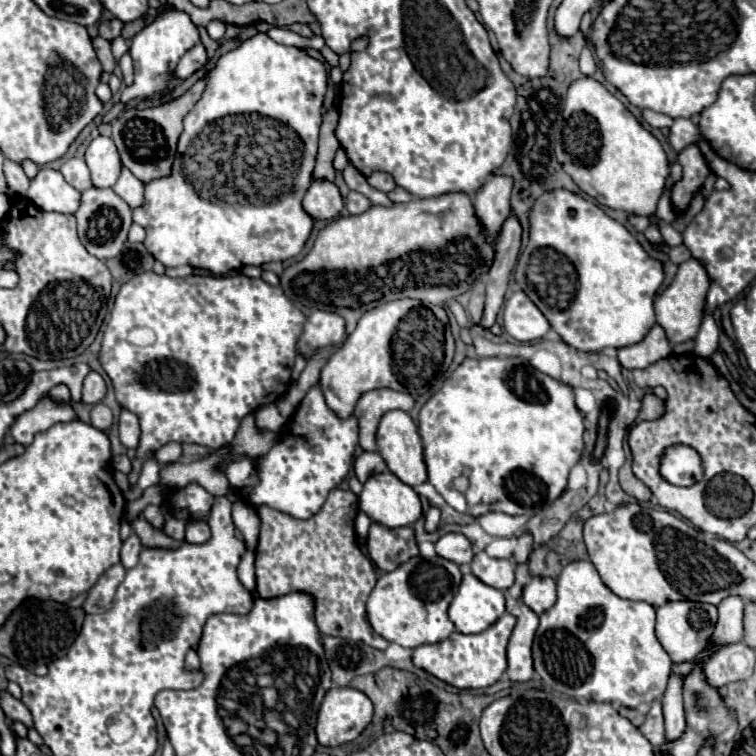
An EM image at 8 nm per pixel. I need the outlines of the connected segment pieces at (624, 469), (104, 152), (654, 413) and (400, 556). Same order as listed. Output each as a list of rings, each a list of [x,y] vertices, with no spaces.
[[[629,456],[619,470],[619,484],[629,496],[637,498],[639,502],[647,502],[651,498],[651,490],[643,482],[639,482],[639,478],[635,478],[635,474],[631,472],[631,458]]]
[[[97,136],[85,152],[85,162],[91,170],[91,182],[95,188],[111,188],[117,182],[121,158],[111,138]]]
[[[645,394],[641,400],[641,410],[637,416],[637,422],[641,420],[655,420],[663,414],[663,400],[659,400],[655,394]]]
[[[373,522],[369,528],[367,552],[375,566],[383,572],[391,572],[419,554],[413,528],[387,528],[377,522]]]

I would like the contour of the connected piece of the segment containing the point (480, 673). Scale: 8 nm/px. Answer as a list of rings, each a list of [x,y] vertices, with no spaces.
[[[505,614],[493,626],[489,626],[481,634],[461,634],[451,632],[449,638],[435,644],[423,644],[413,650],[415,666],[427,670],[439,680],[457,686],[458,689],[479,689],[495,684],[501,674],[507,670],[507,642],[515,628],[515,616]]]

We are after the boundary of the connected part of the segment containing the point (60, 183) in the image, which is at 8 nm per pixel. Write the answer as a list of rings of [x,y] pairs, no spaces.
[[[41,168],[29,184],[27,198],[41,210],[75,214],[79,208],[81,194],[63,180],[61,172]]]

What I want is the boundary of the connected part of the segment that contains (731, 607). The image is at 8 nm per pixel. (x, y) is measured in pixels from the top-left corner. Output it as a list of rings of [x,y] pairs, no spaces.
[[[725,598],[719,602],[719,620],[715,624],[715,640],[721,644],[733,644],[743,640],[743,598]]]

